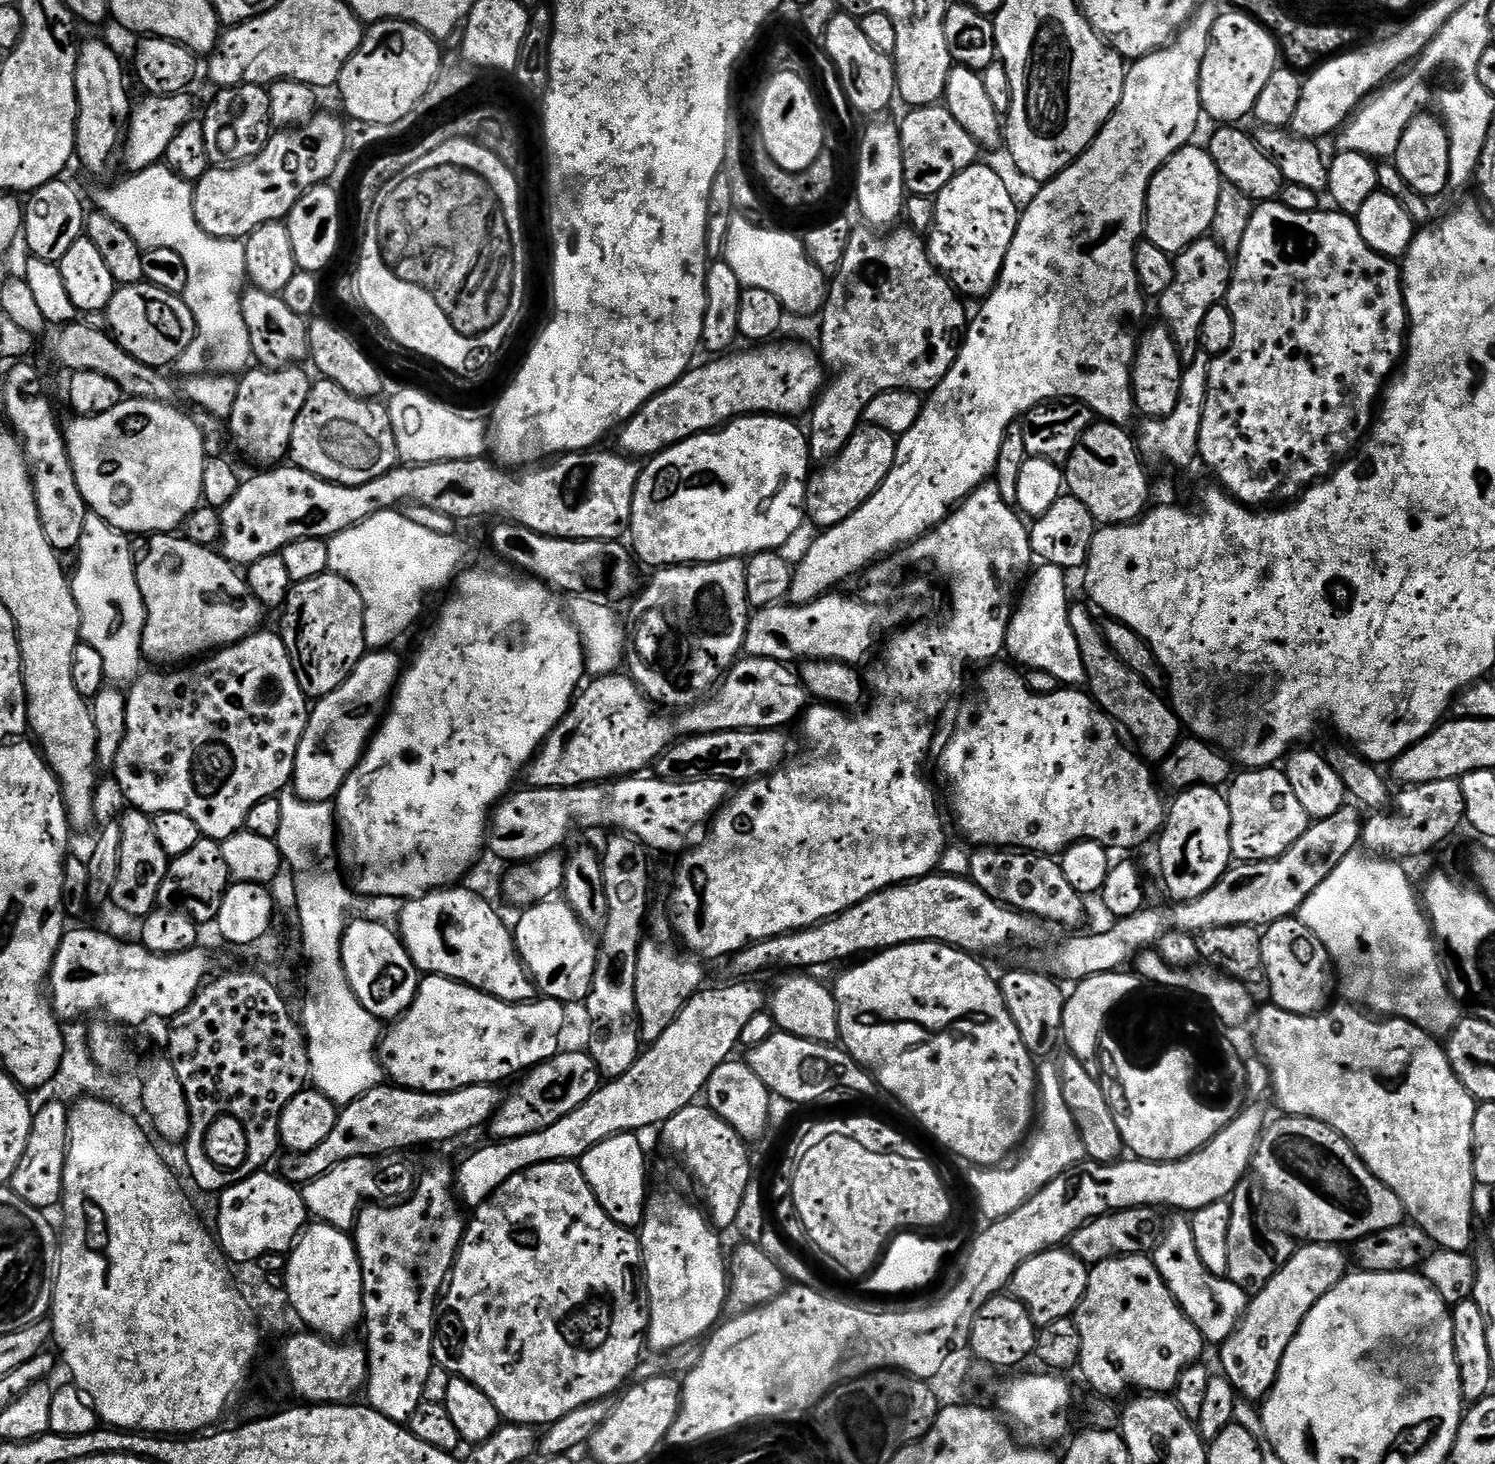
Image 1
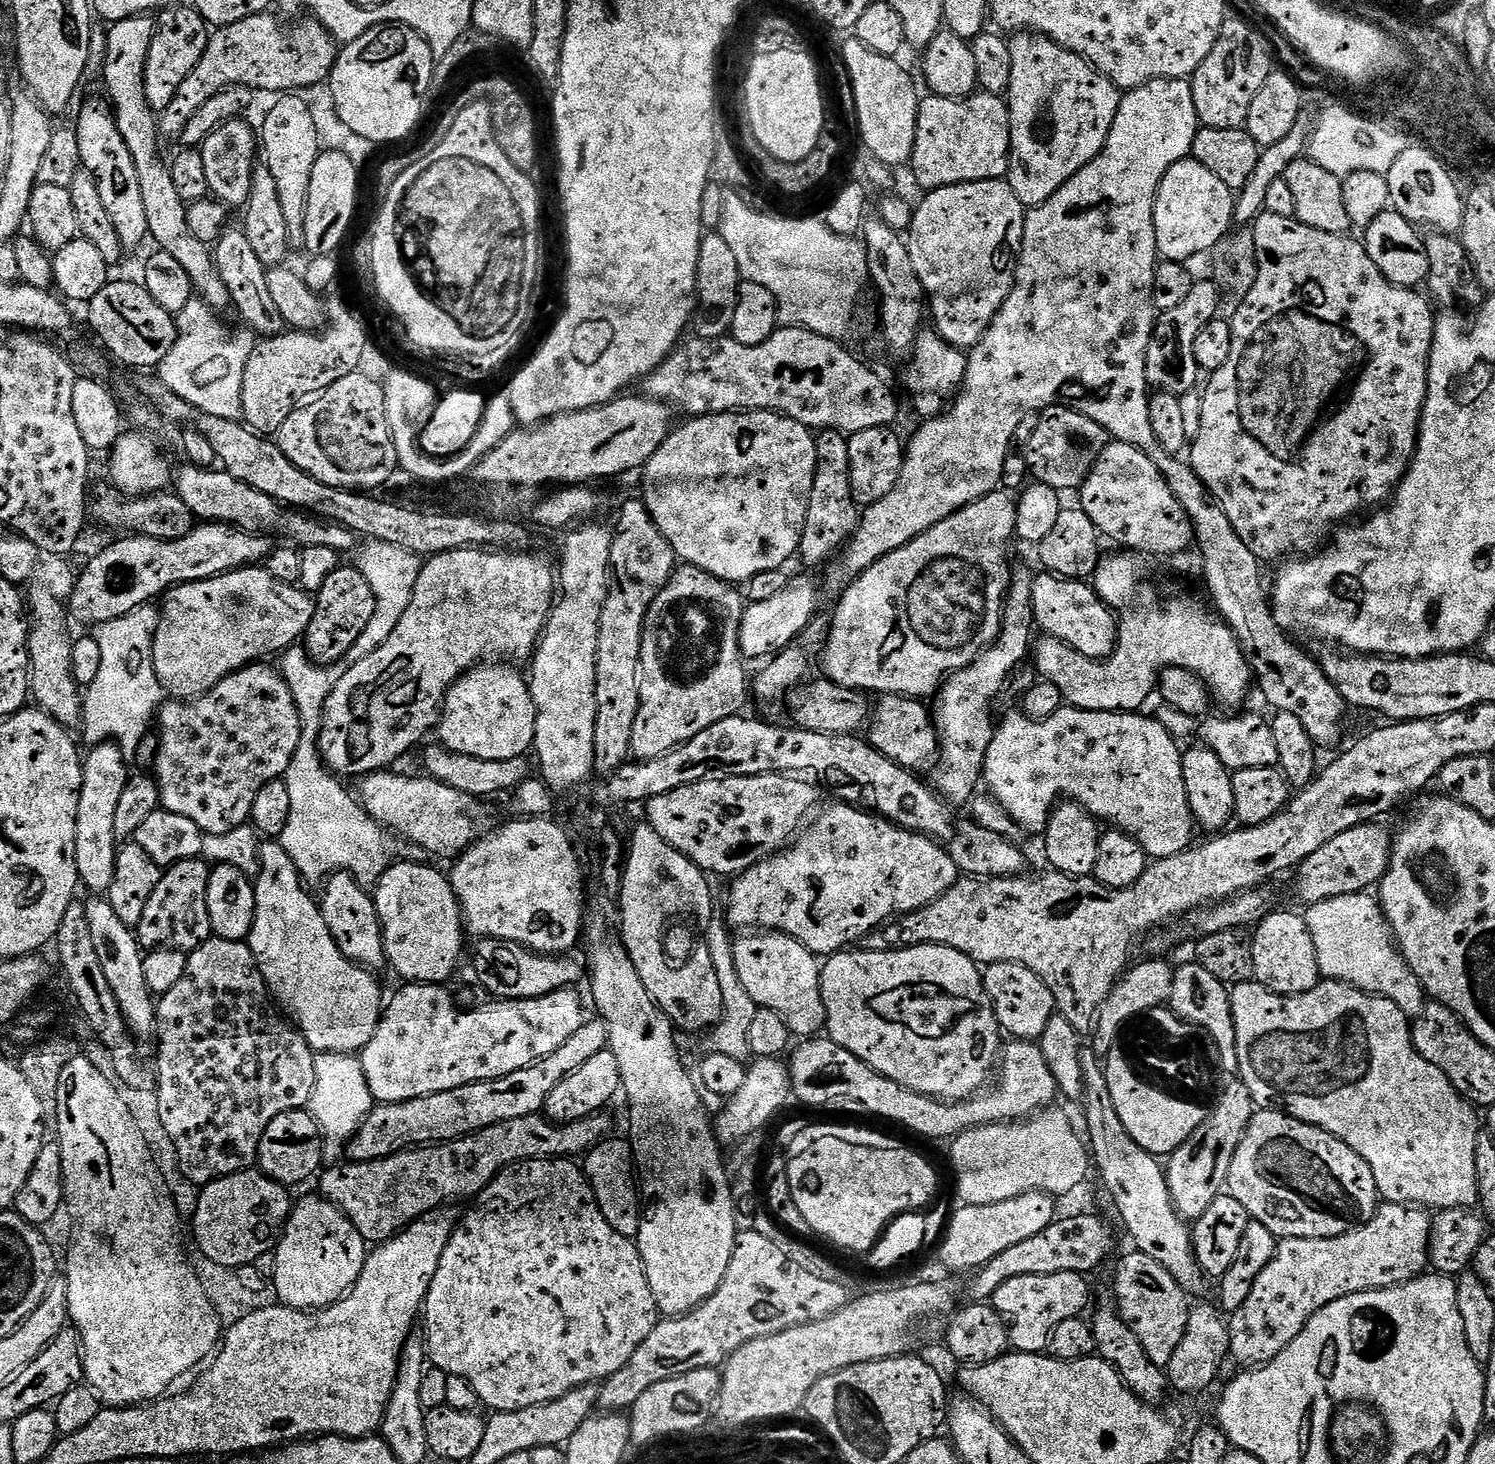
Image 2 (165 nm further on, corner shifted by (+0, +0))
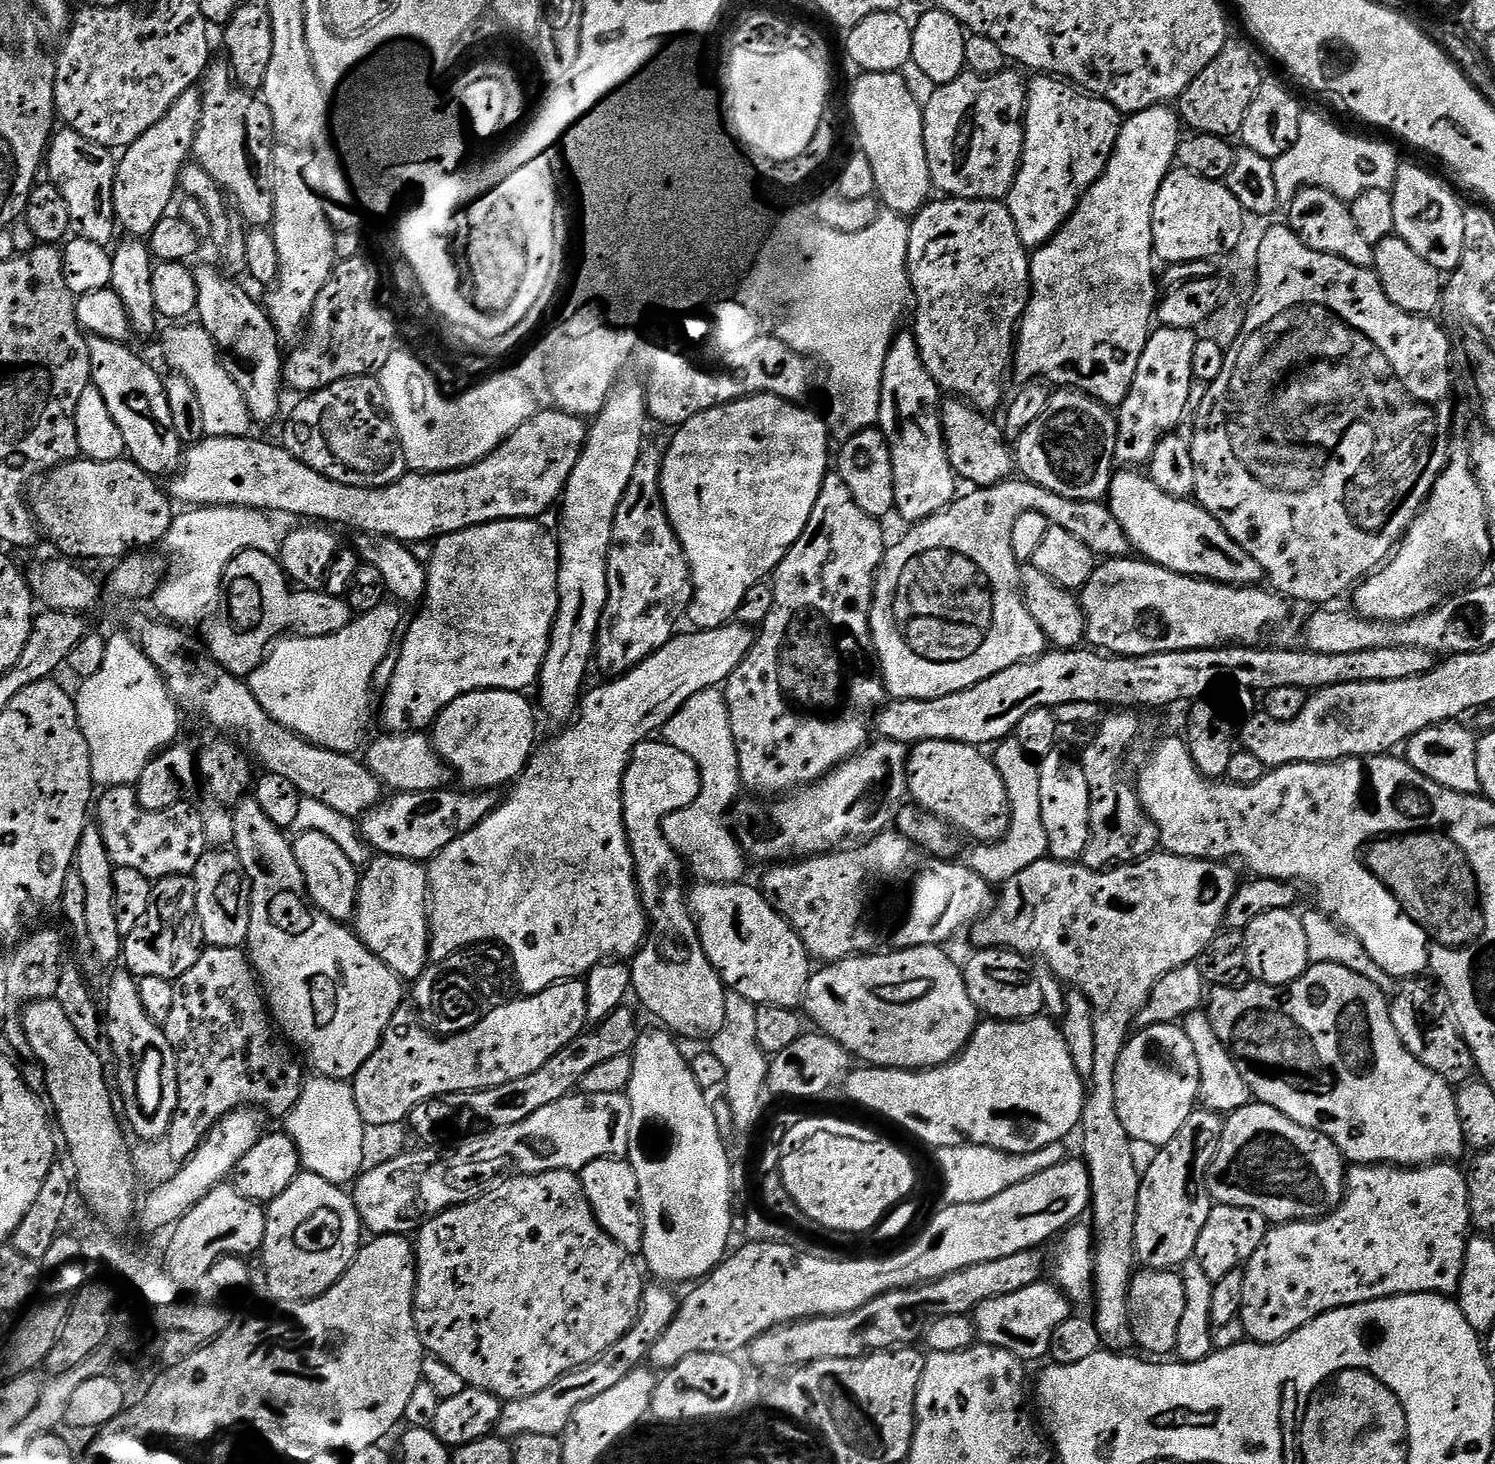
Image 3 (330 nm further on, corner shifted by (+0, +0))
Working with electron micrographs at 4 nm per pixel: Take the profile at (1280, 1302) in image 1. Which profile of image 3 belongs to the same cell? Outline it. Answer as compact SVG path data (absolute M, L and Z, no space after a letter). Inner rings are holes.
M1452 1162L1425 1164L1419 1168L1401 1168L1386 1164L1352 1166L1346 1172L1344 1200L1331 1214L1324 1216L1321 1220L1293 1220L1290 1224L1277 1224L1269 1227L1268 1232L1264 1235L1262 1246L1258 1246L1258 1250L1254 1250L1254 1254L1242 1269L1244 1285L1242 1286L1242 1306L1238 1319L1241 1326L1244 1327L1245 1337L1254 1344L1277 1344L1290 1334L1294 1334L1302 1326L1306 1326L1314 1318L1327 1312L1333 1312L1335 1308L1345 1308L1362 1302L1374 1302L1382 1298L1418 1294L1419 1292L1437 1292L1440 1296L1451 1297L1460 1287L1468 1237L1470 1229L1473 1227L1468 1178L1465 1169L1456 1167L1460 1166Z

